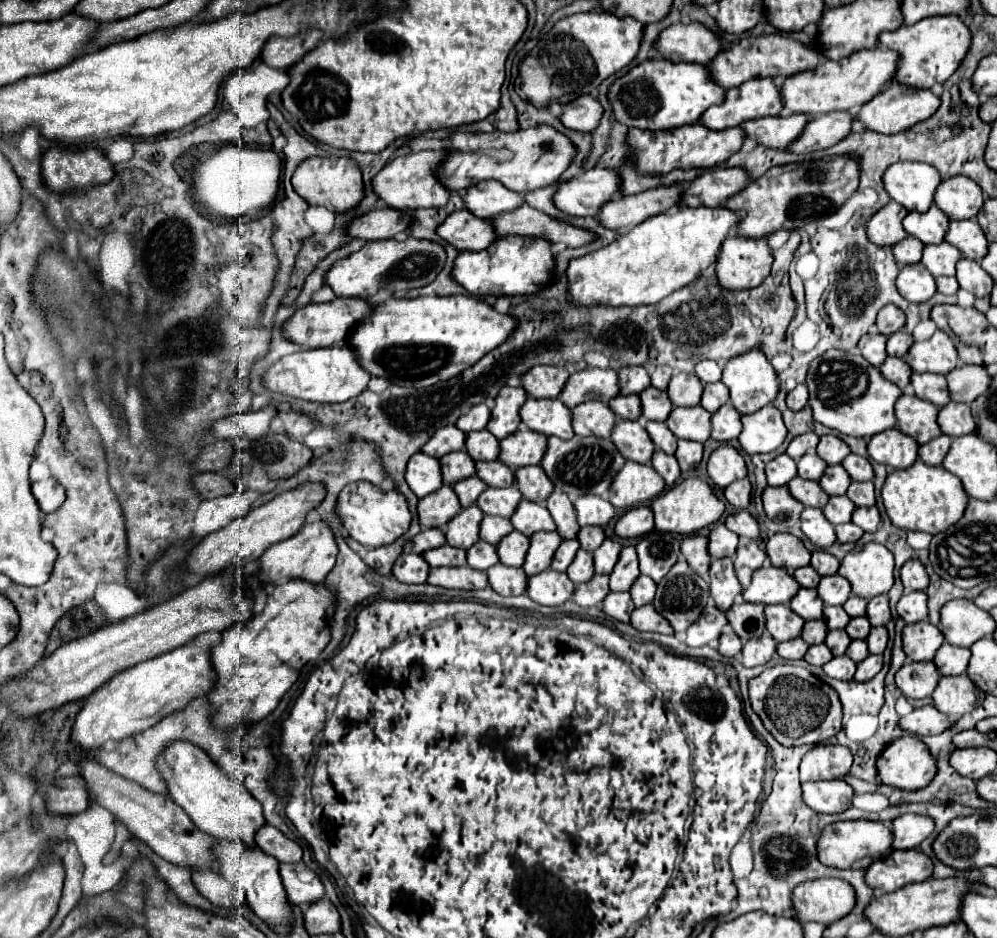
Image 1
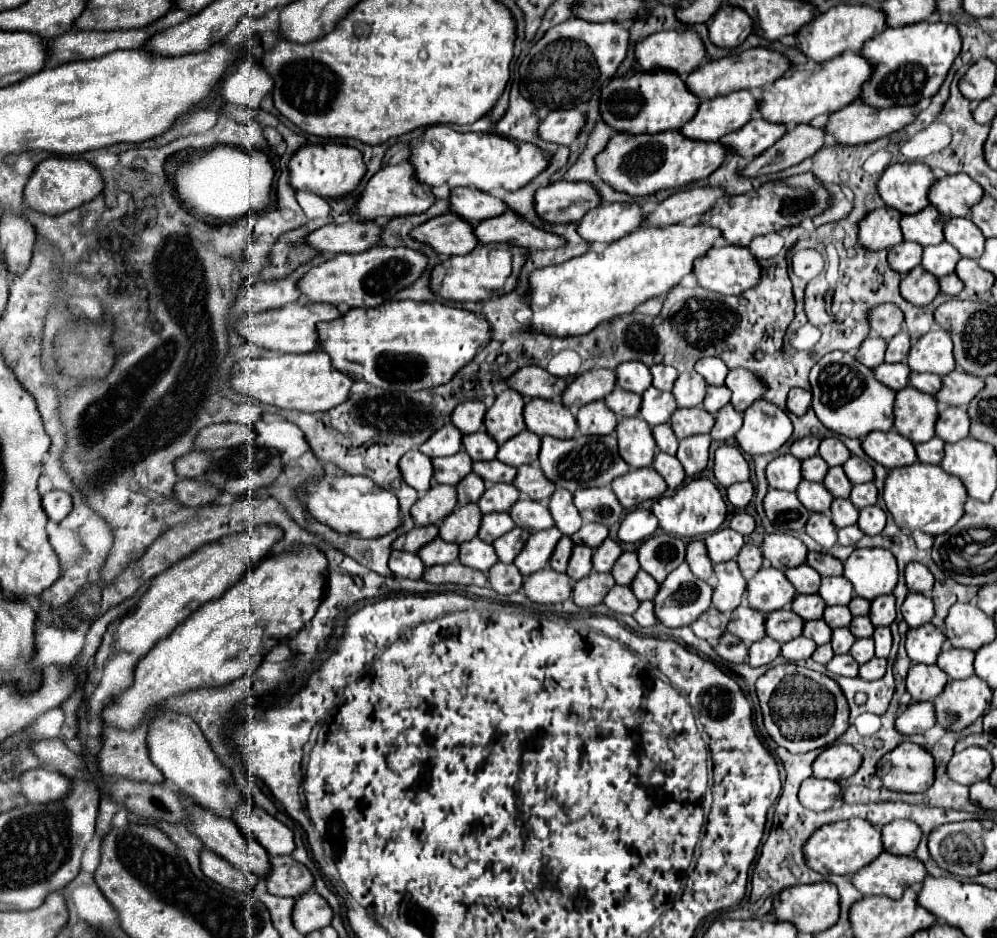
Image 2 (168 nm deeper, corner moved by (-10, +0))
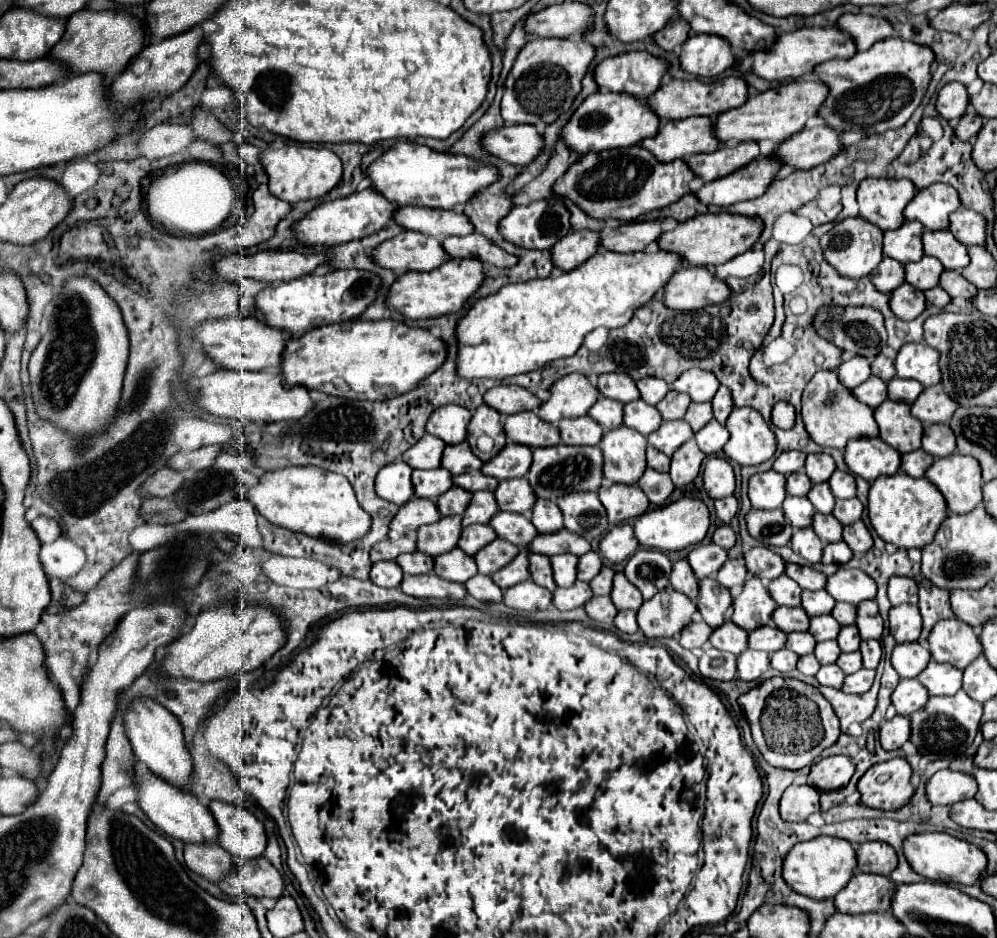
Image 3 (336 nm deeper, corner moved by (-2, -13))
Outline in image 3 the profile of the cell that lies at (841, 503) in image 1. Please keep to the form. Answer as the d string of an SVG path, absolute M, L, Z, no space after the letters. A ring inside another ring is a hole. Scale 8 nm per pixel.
M815 513L813 517L813 531L817 533L817 537L823 543L835 543L841 541L841 531L843 525L833 517L833 515L823 515L823 513Z

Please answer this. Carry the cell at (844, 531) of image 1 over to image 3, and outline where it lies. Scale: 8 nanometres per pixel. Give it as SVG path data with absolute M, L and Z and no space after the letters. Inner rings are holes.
M837 541L837 543L825 545L825 549L823 549L823 559L821 559L821 561L823 561L825 565L827 565L827 563L845 565L851 557L853 557L853 553L851 553L851 549L847 547L847 543Z

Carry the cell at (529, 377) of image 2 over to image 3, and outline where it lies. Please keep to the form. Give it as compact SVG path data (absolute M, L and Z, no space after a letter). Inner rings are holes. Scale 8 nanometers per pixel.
M501 385L501 387L489 389L483 395L483 403L499 411L503 417L519 411L537 411L541 405L541 401L533 393L517 385Z

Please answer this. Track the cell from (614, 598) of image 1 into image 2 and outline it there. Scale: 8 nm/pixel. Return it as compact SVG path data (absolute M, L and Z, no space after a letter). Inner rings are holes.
M613 586L603 602L617 614L635 614L639 606L639 600L629 586Z

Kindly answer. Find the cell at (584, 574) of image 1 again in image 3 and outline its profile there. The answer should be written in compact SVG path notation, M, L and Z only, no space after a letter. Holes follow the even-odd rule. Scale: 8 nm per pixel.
M553 555L551 557L551 569L557 587L571 587L577 579L577 557L575 555Z

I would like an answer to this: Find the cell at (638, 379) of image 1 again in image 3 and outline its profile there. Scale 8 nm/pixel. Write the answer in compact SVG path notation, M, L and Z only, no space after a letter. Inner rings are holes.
M603 373L597 379L597 389L603 397L629 403L639 399L639 391L635 387L635 381L627 377L625 373Z

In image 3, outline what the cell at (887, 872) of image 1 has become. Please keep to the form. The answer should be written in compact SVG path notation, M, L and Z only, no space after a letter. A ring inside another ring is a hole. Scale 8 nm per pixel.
M855 873L851 881L835 895L833 903L837 911L847 915L887 913L891 891L895 891L895 883L887 877Z

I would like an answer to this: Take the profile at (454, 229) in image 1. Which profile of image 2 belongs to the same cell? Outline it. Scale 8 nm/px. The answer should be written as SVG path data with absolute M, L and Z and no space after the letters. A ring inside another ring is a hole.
M453 212L427 220L423 226L417 226L411 236L415 240L431 244L443 256L469 254L479 244L475 238L475 224Z

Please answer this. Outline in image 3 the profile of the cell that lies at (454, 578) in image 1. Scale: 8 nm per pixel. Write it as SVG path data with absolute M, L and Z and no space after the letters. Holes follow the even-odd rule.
M435 573L405 577L399 587L403 593L421 599L463 599L467 595L461 583L441 579Z

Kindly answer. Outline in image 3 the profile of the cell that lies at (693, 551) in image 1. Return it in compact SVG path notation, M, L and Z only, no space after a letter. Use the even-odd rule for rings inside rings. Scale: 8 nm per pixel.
M681 559L673 565L673 573L671 573L671 587L683 595L687 595L689 599L693 599L693 603L697 601L699 595L699 579L695 577L695 573L691 571L687 559Z

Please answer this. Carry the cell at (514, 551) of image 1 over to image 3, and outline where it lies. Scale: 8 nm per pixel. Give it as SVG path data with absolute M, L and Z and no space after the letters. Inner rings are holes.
M495 539L489 545L485 545L481 551L475 553L475 563L479 567L479 573L493 575L495 571L499 571L507 563L511 563L517 553L519 553L519 547L515 547L503 539Z

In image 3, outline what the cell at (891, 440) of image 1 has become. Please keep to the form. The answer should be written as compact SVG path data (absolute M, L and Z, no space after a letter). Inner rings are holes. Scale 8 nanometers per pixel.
M879 437L849 441L843 459L853 475L859 475L869 483L881 475L895 475L901 465L899 451L887 447Z

